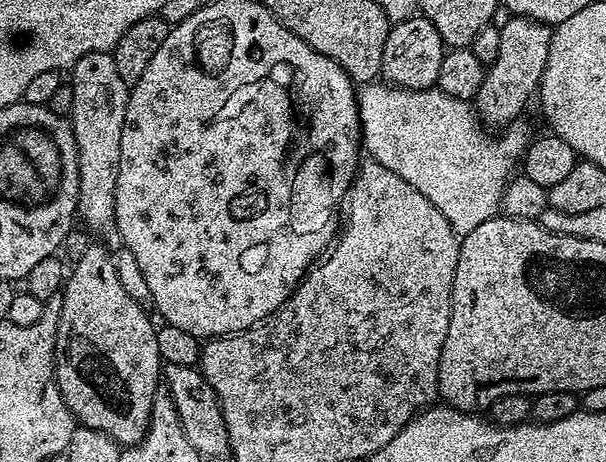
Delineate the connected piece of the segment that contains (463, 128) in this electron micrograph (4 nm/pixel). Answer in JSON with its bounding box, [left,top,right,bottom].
[357,82,532,232]

